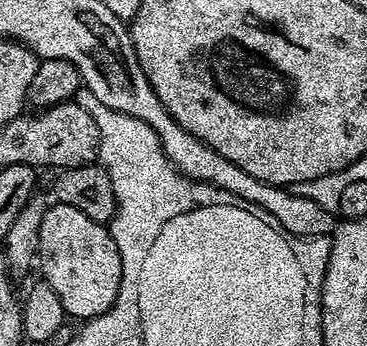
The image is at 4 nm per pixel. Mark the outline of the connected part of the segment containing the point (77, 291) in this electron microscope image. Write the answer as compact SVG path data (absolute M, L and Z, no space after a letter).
M53 202L43 214L39 242L39 269L45 275L42 276L44 283L59 294L66 317L88 322L111 307L121 285L121 259L115 238L106 225L87 218L87 214L75 210L75 206Z

